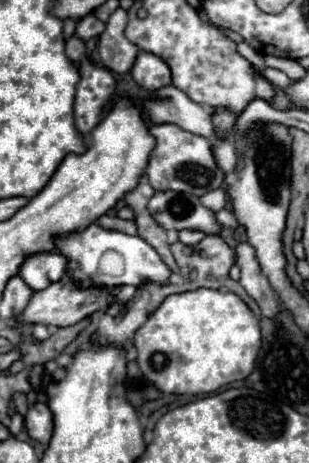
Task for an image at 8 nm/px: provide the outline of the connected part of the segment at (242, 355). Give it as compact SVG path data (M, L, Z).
M196 289L166 297L160 303L160 307L148 317L148 321L136 331L134 337L134 347L138 351L136 361L142 375L160 393L174 393L174 395L214 393L232 381L246 379L254 369L260 345L262 341L260 341L258 317L248 309L248 305L238 295L214 289Z

